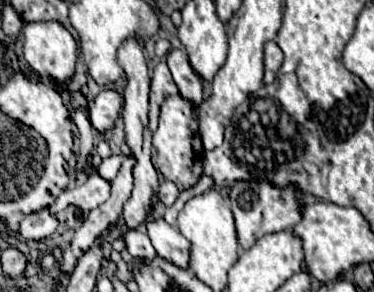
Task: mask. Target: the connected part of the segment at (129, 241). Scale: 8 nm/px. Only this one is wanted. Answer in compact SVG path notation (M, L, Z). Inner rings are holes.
M123 229L119 239L125 241L127 251L137 259L151 259L153 255L157 255L157 251L153 249L147 233L143 233L141 229Z

